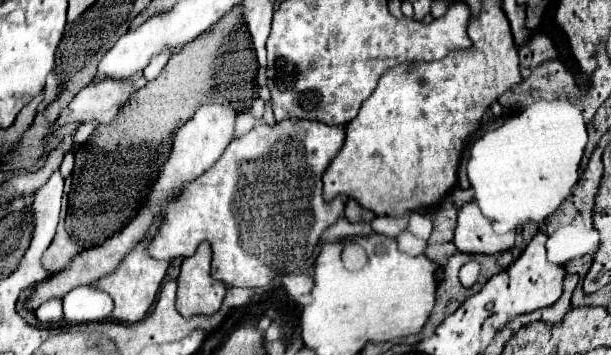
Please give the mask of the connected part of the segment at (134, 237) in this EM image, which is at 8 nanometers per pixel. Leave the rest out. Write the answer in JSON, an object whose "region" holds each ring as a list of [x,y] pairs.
{"region":[[[147,208],[147,210],[143,210],[135,220],[131,220],[121,232],[117,232],[115,236],[111,236],[109,240],[105,240],[101,246],[95,246],[95,248],[85,250],[83,254],[79,254],[79,256],[71,262],[69,268],[65,268],[63,272],[55,272],[55,274],[51,276],[51,280],[41,282],[41,284],[35,288],[35,294],[29,298],[27,306],[35,310],[39,304],[43,304],[43,302],[49,300],[49,298],[63,298],[63,296],[65,296],[67,292],[71,292],[73,288],[91,284],[91,282],[95,282],[95,280],[111,274],[111,272],[121,264],[123,256],[127,256],[127,252],[131,252],[131,250],[145,238],[145,234],[149,232],[149,226],[151,226],[151,224],[153,224],[153,212]]]}

